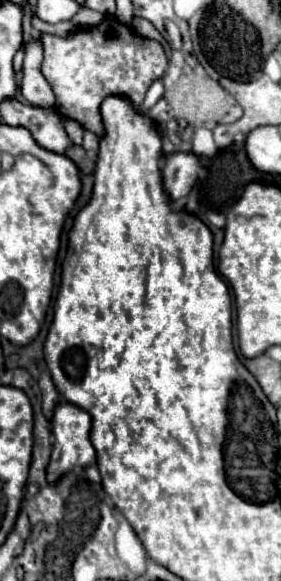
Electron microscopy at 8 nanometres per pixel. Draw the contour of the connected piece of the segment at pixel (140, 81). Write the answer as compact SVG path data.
M110 17L110 27L100 23L96 27L76 29L68 37L50 33L38 33L36 37L42 37L44 61L40 69L56 95L58 113L68 119L82 121L82 127L96 133L100 139L106 135L100 103L110 95L126 95L132 107L140 107L148 87L156 79L162 79L168 67L166 53L158 41L136 35L132 27L120 23L116 17Z

